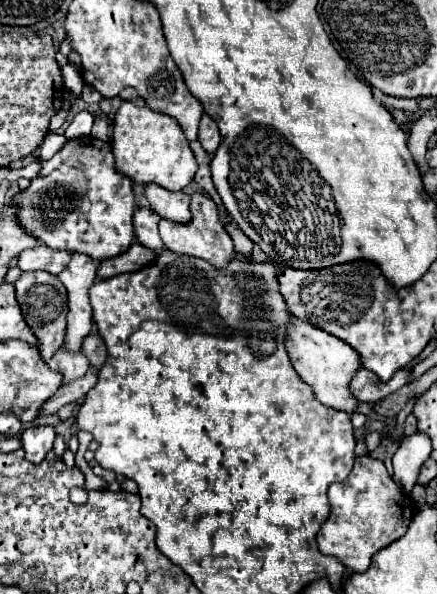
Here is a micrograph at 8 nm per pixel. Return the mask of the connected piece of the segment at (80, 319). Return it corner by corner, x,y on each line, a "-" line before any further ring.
73,253
69,265
59,273
59,281
67,287
69,293
69,313
67,313
67,331
63,347
69,353
79,353
83,339
93,329
91,305
89,305
89,287
97,277
97,263
87,257

